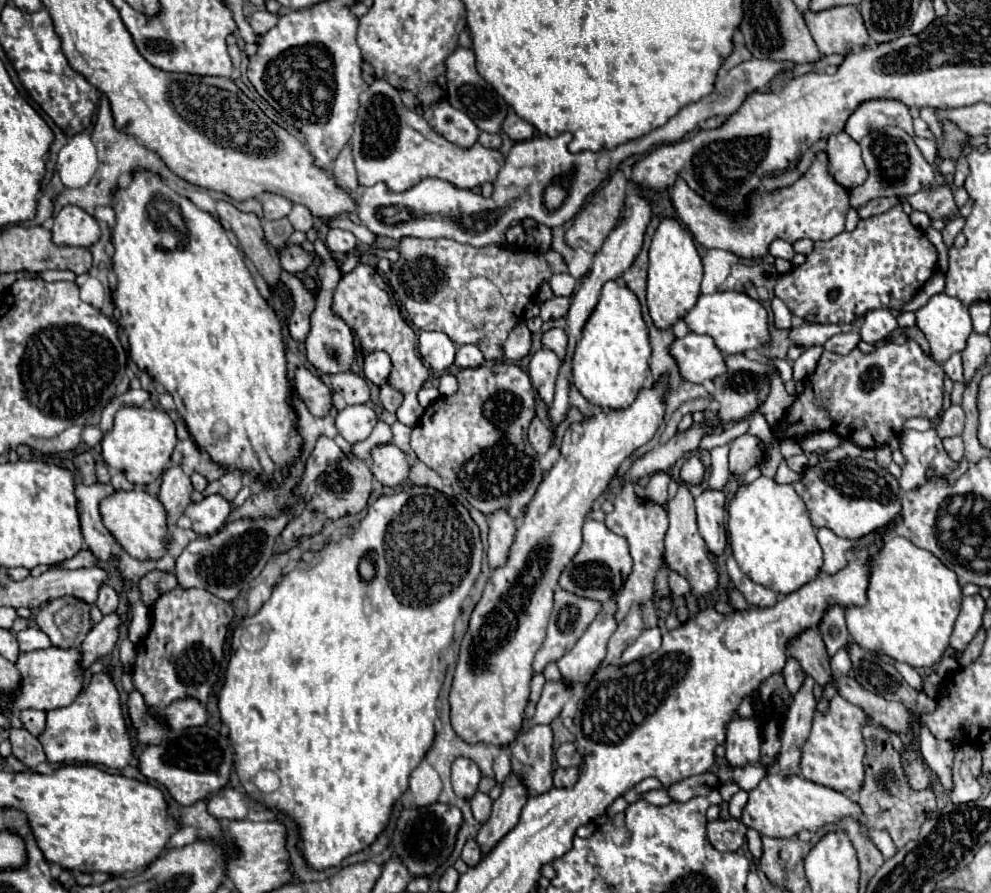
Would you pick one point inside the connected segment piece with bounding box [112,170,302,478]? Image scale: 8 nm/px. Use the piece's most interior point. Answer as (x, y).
(195, 322)

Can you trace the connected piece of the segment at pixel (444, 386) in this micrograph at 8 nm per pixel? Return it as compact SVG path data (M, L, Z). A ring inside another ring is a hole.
M442 374L442 376L440 376L438 392L440 392L442 396L450 396L450 394L454 394L456 388L458 388L458 382L456 382L456 378L454 378L452 374Z

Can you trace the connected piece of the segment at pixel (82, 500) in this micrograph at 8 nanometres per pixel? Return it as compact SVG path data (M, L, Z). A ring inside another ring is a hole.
M76 484L78 514L84 542L102 562L108 562L112 558L112 548L116 544L116 538L106 530L100 514L100 502L110 494L114 494L112 484Z

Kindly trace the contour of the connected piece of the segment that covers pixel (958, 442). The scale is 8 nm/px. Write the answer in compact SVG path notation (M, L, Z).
M960 436L948 437L942 440L944 449L950 458L960 460L964 456L964 444Z

